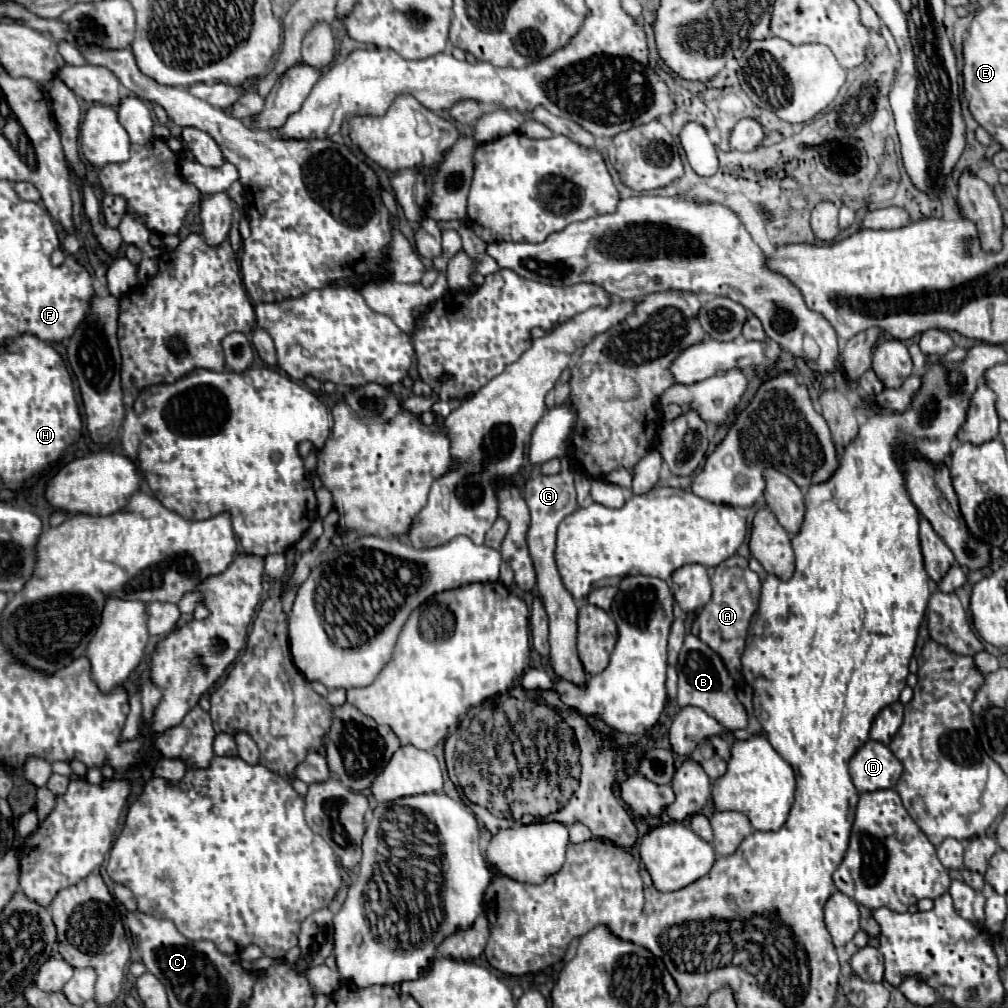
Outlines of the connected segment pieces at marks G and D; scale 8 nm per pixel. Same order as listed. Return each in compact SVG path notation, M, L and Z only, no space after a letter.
M562 468L562 472L558 472L556 476L538 474L536 478L528 478L524 482L524 500L526 500L526 504L530 508L530 516L532 516L526 540L528 540L530 556L532 556L532 562L536 568L538 592L540 592L540 598L544 602L544 608L546 608L546 614L550 620L550 662L552 662L554 672L560 678L566 678L574 684L584 684L586 674L582 670L582 664L580 664L580 658L576 652L576 614L578 614L578 608L574 604L572 594L564 588L562 578L560 578L558 568L556 568L556 560L554 560L556 528L558 528L560 520L580 508L576 502L572 468Z
M868 740L850 760L850 776L858 792L894 788L902 776L902 762L888 746Z

